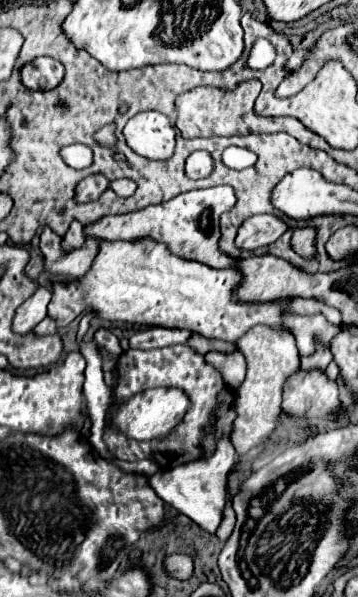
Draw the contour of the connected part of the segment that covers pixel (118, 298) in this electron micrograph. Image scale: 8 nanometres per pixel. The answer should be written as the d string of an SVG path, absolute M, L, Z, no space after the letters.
M137 238L135 242L105 242L85 278L79 282L53 284L49 316L55 318L57 328L65 328L81 312L95 310L109 322L119 320L163 328L185 328L195 330L209 340L225 342L235 342L259 322L281 328L281 314L287 310L297 310L299 314L323 312L327 320L335 322L335 326L341 324L341 312L325 302L319 302L317 298L295 298L287 304L239 302L233 296L233 286L239 284L239 278L241 274L233 268L215 270L205 264L173 256L167 246L161 242L151 242L151 238Z

